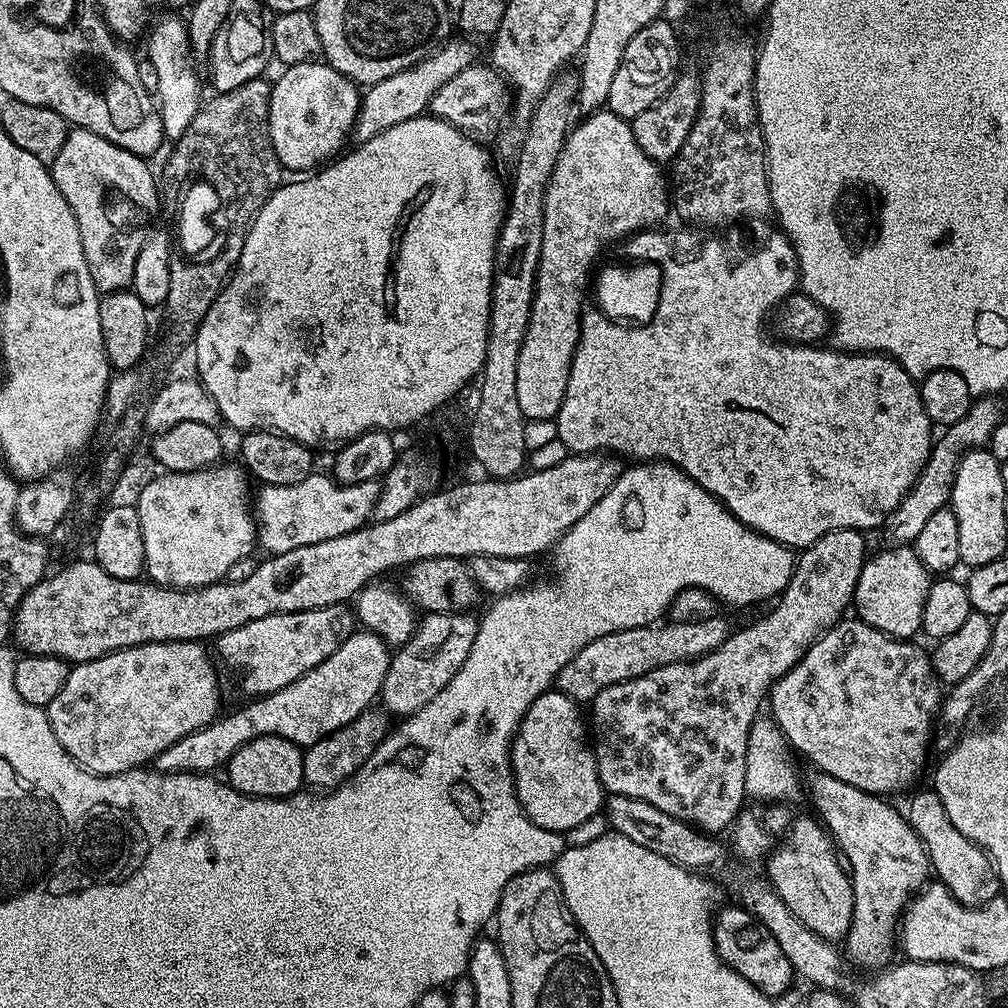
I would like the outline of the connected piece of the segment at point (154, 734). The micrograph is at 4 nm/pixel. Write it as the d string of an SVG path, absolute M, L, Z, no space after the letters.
M194 640L150 642L107 652L102 658L71 667L66 686L46 706L58 742L83 768L99 776L117 776L119 772L130 772L155 761L156 756L179 739L212 723L220 712L216 701L216 668L204 648L207 647L203 643Z

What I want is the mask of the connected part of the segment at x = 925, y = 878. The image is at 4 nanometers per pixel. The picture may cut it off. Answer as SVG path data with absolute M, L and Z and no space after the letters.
M817 771L815 775L816 777L809 784L807 781L806 796L808 792L813 806L820 811L819 819L830 833L835 847L842 853L843 859L850 869L852 893L854 894L854 914L846 937L847 959L851 963L853 960L854 963L861 964L864 968L872 968L871 970L887 968L894 960L892 951L897 951L898 948L898 925L908 906L909 899L929 883L928 850L921 842L920 835L908 825L901 809L899 812L898 809L891 808L884 801L887 799L883 795L875 796L869 792L863 792L858 790L858 786L850 786L850 782L840 782L838 778L822 771Z

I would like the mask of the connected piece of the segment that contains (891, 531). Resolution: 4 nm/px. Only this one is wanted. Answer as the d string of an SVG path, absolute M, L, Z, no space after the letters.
M980 398L972 405L972 409L966 414L966 418L958 418L958 422L947 425L944 432L939 433L938 439L932 445L932 453L928 456L926 466L918 474L914 486L898 502L898 506L888 515L882 532L889 536L891 543L896 546L911 545L917 538L919 532L924 529L926 521L937 510L942 510L951 501L952 487L956 471L960 465L960 459L965 452L980 450L988 443L988 439L994 434L994 426L1002 423L1000 416L1000 404L996 398Z

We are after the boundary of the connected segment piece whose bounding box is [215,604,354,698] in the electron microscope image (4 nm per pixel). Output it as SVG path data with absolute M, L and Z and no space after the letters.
M335 604L258 618L222 634L215 644L221 658L234 671L240 672L241 686L259 698L282 690L282 686L290 686L290 682L302 678L304 672L326 662L326 658L330 658L353 631L353 609L348 604Z

